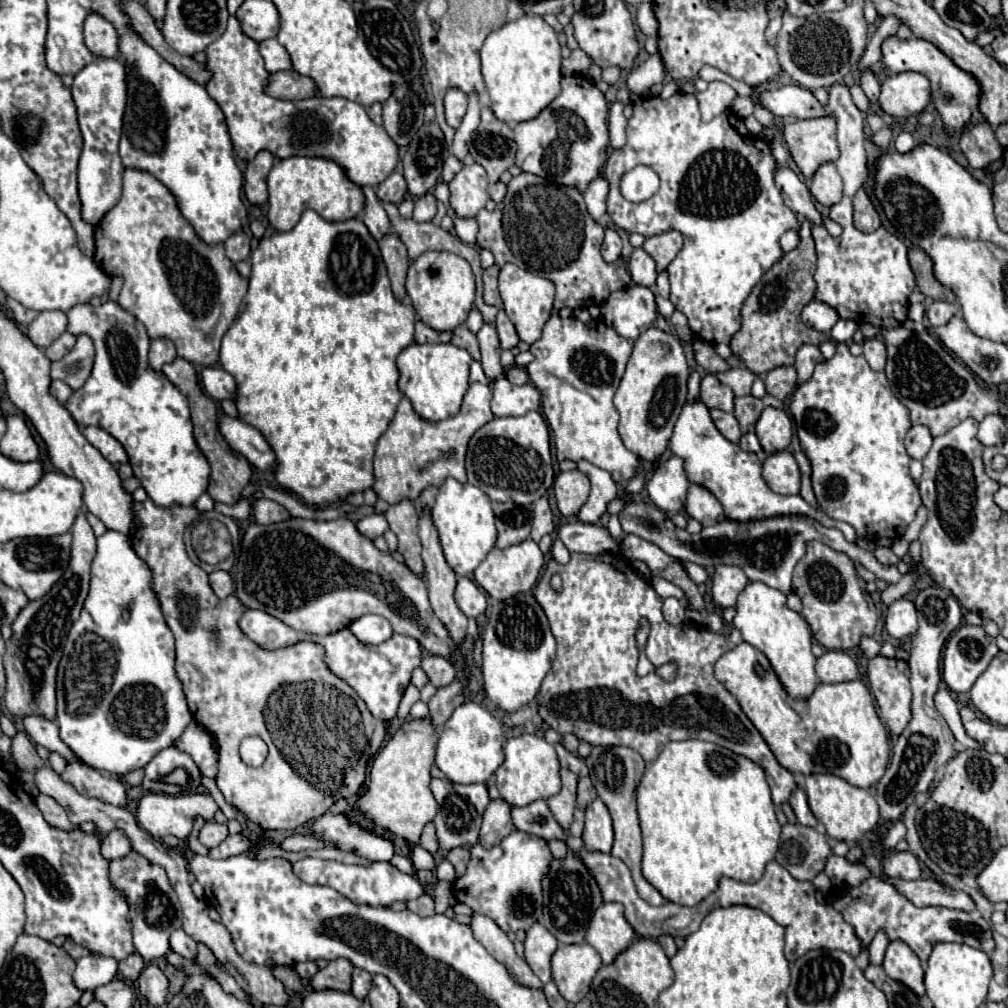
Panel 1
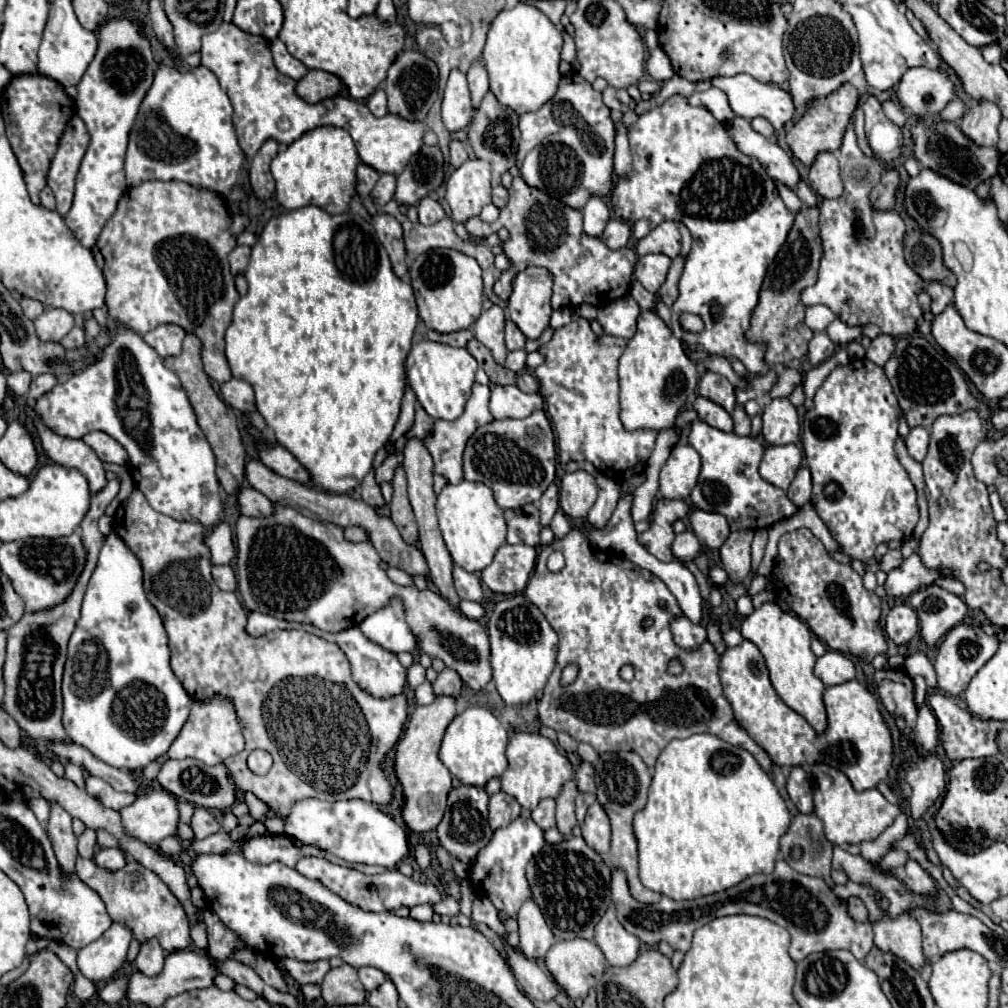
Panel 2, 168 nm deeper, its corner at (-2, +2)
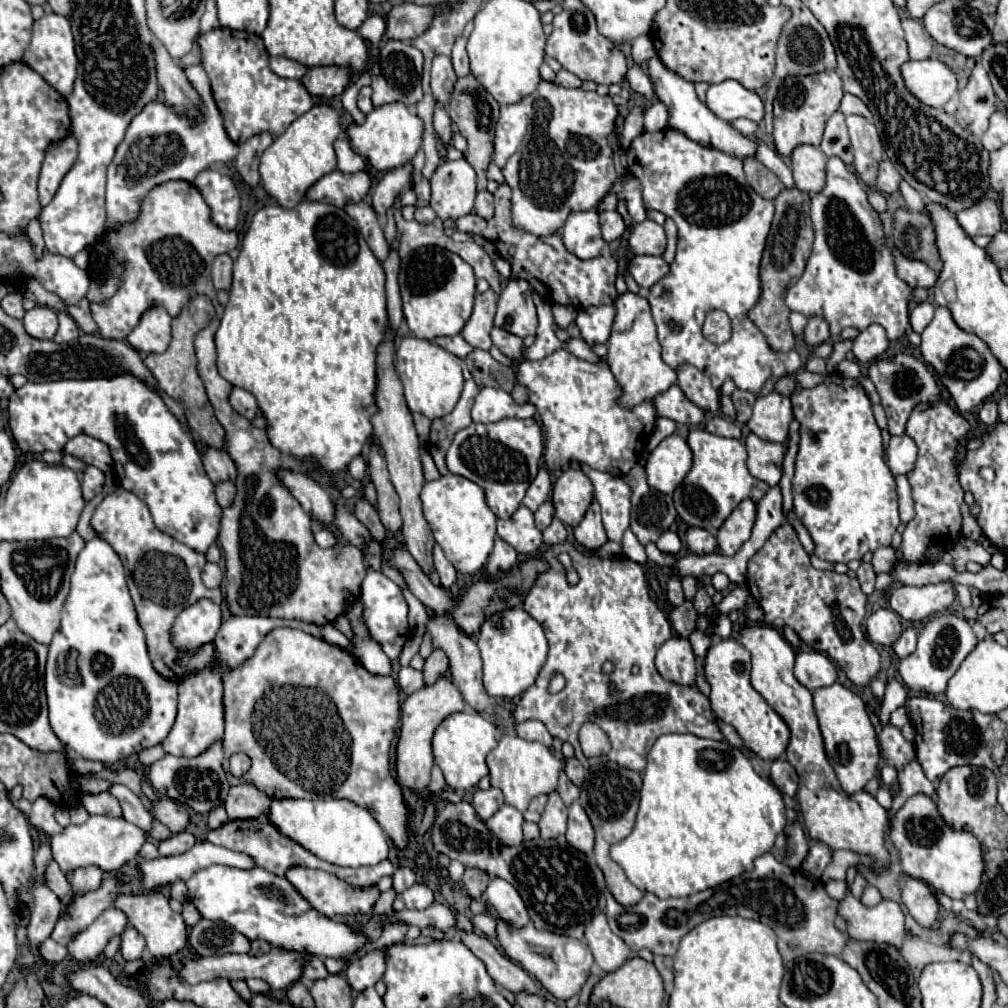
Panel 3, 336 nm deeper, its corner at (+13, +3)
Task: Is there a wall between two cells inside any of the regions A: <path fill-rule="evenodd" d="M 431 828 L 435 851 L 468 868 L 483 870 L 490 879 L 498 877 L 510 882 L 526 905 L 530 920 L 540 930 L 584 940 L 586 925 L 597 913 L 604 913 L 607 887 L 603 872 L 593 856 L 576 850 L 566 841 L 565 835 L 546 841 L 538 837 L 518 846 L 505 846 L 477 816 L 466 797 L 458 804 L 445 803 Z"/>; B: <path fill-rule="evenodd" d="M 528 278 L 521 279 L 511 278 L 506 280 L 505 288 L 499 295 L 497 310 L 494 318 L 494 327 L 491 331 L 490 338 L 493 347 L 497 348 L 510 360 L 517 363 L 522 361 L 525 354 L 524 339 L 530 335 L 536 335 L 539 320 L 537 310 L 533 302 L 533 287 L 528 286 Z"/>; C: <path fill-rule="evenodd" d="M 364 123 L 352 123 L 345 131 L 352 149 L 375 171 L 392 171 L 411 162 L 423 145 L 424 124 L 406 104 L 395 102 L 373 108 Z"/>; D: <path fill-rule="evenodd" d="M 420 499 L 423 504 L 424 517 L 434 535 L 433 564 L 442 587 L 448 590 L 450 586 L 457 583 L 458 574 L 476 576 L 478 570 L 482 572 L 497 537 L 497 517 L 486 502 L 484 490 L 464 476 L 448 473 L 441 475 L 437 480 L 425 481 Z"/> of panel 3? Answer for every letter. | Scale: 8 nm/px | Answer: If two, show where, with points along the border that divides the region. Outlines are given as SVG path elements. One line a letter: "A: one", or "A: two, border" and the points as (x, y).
A: one
B: two, border (495, 327), (504, 327), (512, 334), (518, 335), (523, 339)
C: one
D: two, border (435, 544), (439, 545), (445, 557), (458, 573)

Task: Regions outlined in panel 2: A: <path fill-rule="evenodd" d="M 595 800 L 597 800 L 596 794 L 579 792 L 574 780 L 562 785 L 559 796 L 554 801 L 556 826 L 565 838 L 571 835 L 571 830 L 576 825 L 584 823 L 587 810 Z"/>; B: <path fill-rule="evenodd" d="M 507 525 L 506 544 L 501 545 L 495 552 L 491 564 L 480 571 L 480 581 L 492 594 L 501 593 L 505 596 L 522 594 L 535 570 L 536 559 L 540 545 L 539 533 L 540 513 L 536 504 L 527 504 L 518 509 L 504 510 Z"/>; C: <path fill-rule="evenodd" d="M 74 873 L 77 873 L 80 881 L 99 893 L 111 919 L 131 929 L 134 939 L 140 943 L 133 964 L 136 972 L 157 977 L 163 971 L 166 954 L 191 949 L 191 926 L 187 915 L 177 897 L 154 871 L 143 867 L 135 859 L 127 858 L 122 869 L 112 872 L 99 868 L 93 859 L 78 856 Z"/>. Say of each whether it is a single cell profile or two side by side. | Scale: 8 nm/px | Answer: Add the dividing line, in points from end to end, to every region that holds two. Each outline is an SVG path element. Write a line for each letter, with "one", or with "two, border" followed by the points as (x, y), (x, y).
A: two, border (580, 792), (575, 797), (574, 810), (575, 819), (579, 824)
B: two, border (506, 544), (523, 542), (538, 547)
C: two, border (141, 945), (145, 941), (154, 938), (166, 953)

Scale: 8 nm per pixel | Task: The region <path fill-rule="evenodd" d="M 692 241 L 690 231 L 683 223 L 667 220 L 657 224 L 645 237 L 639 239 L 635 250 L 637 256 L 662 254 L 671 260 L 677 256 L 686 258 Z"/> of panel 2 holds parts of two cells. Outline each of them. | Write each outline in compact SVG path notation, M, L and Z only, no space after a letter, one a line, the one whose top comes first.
M667 220L657 224L645 237L639 239L635 250L637 256L662 254L673 260L680 256L681 249L681 232L677 222Z
M677 222L679 232L681 232L681 245L682 249L680 252L680 256L686 258L687 254L689 254L689 250L692 246L693 239L691 238L690 231L683 225L681 222Z

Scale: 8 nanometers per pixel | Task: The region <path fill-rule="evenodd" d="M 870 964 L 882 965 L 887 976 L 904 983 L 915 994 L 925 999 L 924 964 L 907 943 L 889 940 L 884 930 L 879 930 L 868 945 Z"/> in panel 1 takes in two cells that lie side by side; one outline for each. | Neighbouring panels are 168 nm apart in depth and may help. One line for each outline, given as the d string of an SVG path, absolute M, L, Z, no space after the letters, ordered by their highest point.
M879 930L875 937L873 937L870 945L868 945L870 964L883 964L883 958L885 958L885 948L887 948L887 945L889 945L888 936L886 936L884 930Z
M901 939L889 940L882 966L887 976L904 983L918 997L925 999L926 991L923 986L925 967L907 943Z

